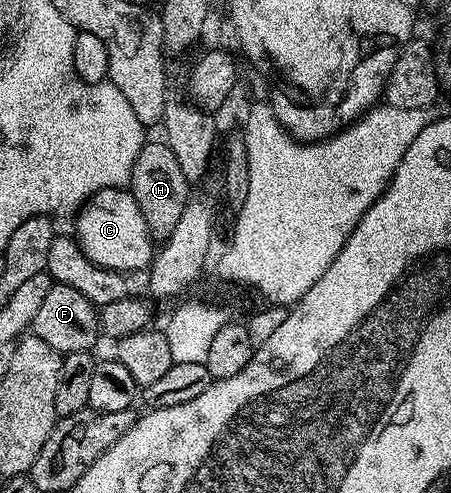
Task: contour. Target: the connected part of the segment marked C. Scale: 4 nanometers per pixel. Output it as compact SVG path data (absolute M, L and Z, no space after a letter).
M127 188L98 191L80 206L74 220L74 240L95 265L100 265L103 269L114 269L125 275L132 275L135 269L147 270L151 266L154 238L148 231L146 219L142 219L142 211L134 195Z

